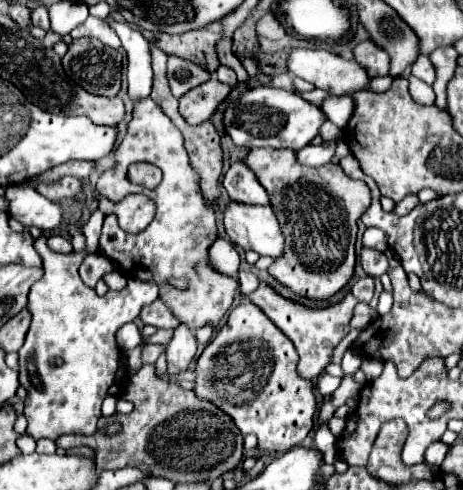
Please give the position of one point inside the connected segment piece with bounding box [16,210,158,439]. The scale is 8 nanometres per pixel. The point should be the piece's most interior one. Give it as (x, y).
(67, 365)

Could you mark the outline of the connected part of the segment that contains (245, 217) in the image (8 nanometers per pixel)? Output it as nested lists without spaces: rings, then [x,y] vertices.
[[[230,201],[224,211],[224,229],[232,243],[242,249],[254,249],[274,259],[282,255],[284,237],[270,205],[252,207],[248,203]]]

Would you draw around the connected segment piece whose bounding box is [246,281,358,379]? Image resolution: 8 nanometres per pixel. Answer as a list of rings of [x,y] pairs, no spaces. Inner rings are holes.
[[[260,281],[260,287],[252,293],[246,295],[246,299],[250,303],[256,303],[256,307],[260,307],[264,311],[264,315],[294,343],[300,361],[298,361],[298,373],[304,379],[316,379],[324,367],[330,363],[332,357],[332,349],[342,341],[342,337],[348,335],[350,331],[350,319],[352,319],[352,309],[358,303],[356,297],[348,291],[338,303],[328,305],[328,307],[306,307],[300,303],[294,303],[292,299],[282,297],[280,293],[276,293],[266,281]]]

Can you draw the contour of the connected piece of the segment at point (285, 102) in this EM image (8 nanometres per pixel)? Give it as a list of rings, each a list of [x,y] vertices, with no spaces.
[[[256,85],[244,89],[238,99],[228,103],[224,111],[224,129],[238,147],[286,147],[298,151],[318,135],[324,119],[326,115],[322,113],[322,109],[304,101],[298,93],[270,85]]]

